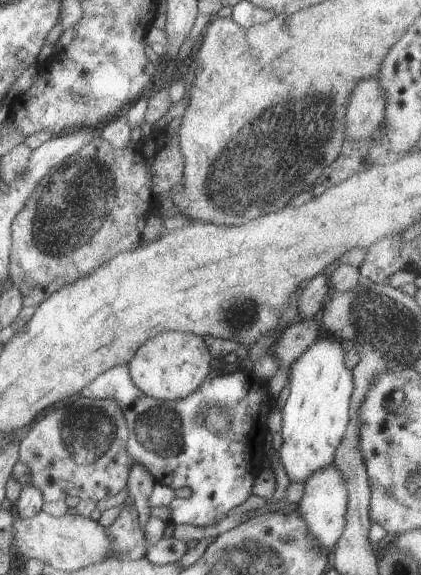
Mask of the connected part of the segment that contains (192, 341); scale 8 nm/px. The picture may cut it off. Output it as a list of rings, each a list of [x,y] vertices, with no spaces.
[[[166,331],[155,335],[147,343],[141,345],[137,349],[135,357],[127,364],[130,369],[131,379],[142,394],[161,401],[171,401],[187,397],[205,381],[205,378],[209,376],[212,370],[211,360],[213,359],[210,348],[207,347],[204,337],[199,337],[194,333]]]

